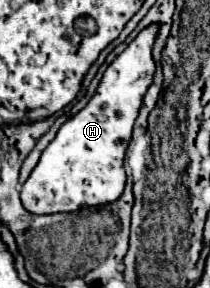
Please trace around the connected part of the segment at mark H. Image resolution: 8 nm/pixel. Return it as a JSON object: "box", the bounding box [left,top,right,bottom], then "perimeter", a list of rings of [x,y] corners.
{"box":[22,25,158,215],"perimeter":[[[150,25],[108,65],[104,71],[102,81],[98,83],[98,89],[94,97],[88,101],[88,105],[78,111],[70,121],[66,121],[52,143],[44,149],[40,163],[30,173],[28,181],[22,185],[22,205],[34,213],[34,215],[46,215],[46,213],[60,213],[60,211],[78,211],[82,207],[96,207],[116,201],[126,185],[126,173],[124,173],[124,153],[128,147],[128,141],[132,137],[132,125],[138,117],[138,111],[142,107],[142,99],[146,89],[152,83],[154,75],[154,59],[150,55],[154,37],[158,33],[158,25]]]}

